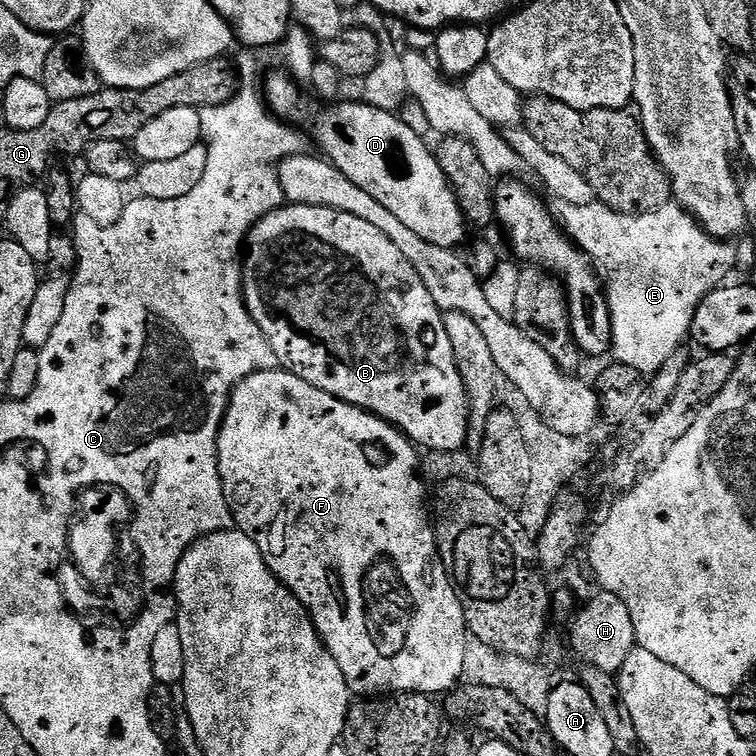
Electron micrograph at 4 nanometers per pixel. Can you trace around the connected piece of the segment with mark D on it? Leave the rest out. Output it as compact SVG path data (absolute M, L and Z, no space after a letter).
M367 102L344 103L329 103L325 107L328 109L317 118L316 125L312 128L312 136L320 147L319 155L331 160L339 172L346 174L346 178L354 182L354 186L366 190L366 194L371 194L381 206L392 211L409 230L418 234L418 238L426 238L426 242L434 242L434 246L459 249L459 244L464 240L466 221L446 174L442 174L442 166L438 166L433 149L424 145L425 137L410 130L410 126L406 126L406 122L396 112L375 108Z

